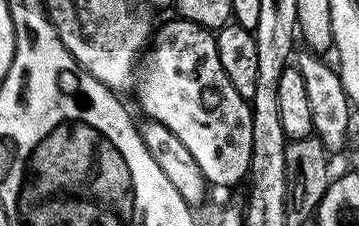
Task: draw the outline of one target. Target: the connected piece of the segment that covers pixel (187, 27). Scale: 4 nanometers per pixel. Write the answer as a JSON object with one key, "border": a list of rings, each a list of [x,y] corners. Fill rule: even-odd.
{"border":[[[176,20],[156,30],[151,41],[152,48],[140,62],[135,82],[137,101],[145,117],[163,123],[163,127],[169,128],[191,150],[191,156],[195,158],[195,163],[199,163],[199,171],[203,171],[210,186],[229,189],[240,181],[242,184],[249,176],[253,111],[247,98],[231,87],[227,71],[223,71],[223,63],[219,63],[219,47],[214,30],[204,29],[194,21]]]}

